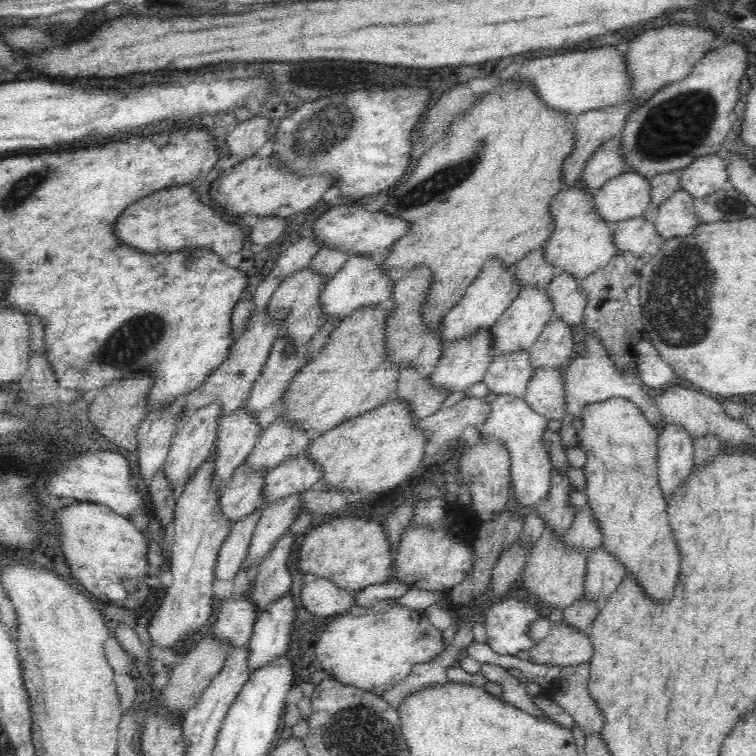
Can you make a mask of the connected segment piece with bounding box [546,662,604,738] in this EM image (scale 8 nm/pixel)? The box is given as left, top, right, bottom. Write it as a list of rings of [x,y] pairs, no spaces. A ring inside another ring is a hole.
[[[589,662],[572,666],[563,666],[562,670],[560,670],[560,676],[550,684],[550,691],[546,694],[549,698],[554,699],[566,712],[572,715],[574,724],[581,730],[584,730],[586,738],[588,738],[587,736],[590,733],[600,731],[604,726],[604,715],[602,715],[598,703],[592,699],[590,691],[588,691],[590,669]]]

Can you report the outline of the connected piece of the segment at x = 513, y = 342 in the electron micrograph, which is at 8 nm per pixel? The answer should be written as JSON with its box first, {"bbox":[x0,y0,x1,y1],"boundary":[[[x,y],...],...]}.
{"bbox":[490,285,554,356],"boundary":[[[526,285],[490,328],[492,331],[494,356],[509,355],[520,349],[522,351],[530,350],[531,346],[536,342],[538,335],[552,320],[552,308],[554,308],[554,303],[548,297],[546,288],[540,289],[534,287],[534,285]]]}

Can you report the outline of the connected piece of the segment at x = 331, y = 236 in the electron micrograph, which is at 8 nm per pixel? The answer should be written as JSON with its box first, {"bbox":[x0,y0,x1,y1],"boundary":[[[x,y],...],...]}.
{"bbox":[312,201,410,255],"boundary":[[[354,201],[351,204],[347,202],[347,204],[330,207],[314,220],[312,228],[312,233],[320,241],[320,249],[334,247],[334,249],[346,249],[348,254],[372,255],[377,250],[391,246],[396,240],[402,238],[410,228],[410,221],[390,215],[380,209],[376,212],[369,212],[364,205],[358,205]]]}

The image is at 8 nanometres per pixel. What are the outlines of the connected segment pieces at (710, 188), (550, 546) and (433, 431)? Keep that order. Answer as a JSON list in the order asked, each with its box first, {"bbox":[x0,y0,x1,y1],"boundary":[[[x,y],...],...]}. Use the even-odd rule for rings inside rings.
[{"bbox":[680,152,728,199],"boundary":[[[715,152],[695,158],[687,167],[680,169],[680,188],[686,189],[695,199],[708,196],[717,190],[724,189],[728,182],[727,165]]]},{"bbox":[520,528,587,610],"boundary":[[[545,528],[540,539],[534,543],[520,577],[525,592],[537,596],[536,601],[542,610],[570,608],[578,598],[583,597],[584,578],[586,576],[587,554],[580,547],[566,545],[558,534]]]},{"bbox":[418,395,491,454],"boundary":[[[463,395],[458,403],[418,420],[420,429],[428,437],[429,454],[436,448],[454,442],[470,425],[479,425],[488,418],[491,402],[484,397]]]}]

